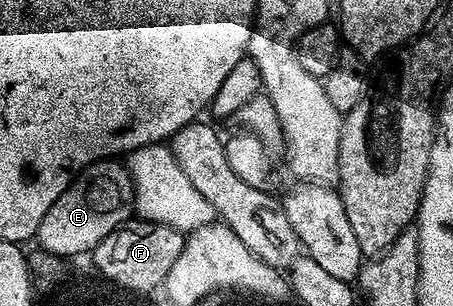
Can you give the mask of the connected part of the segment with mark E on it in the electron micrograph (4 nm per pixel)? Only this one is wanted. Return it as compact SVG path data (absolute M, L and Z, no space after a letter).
M117 159L94 161L77 174L69 189L51 203L51 211L43 215L35 238L40 248L64 259L88 254L111 231L134 216L133 180L128 168L119 162Z

